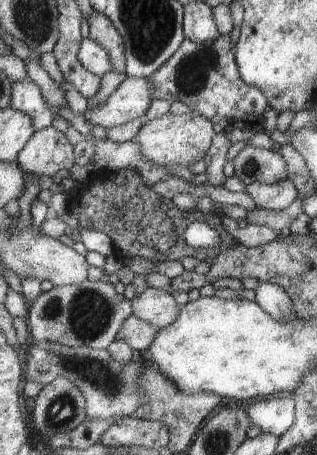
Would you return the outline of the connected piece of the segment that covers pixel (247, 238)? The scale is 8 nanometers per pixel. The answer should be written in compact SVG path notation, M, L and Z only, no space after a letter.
M216 207L215 211L221 215L221 221L223 221L223 229L227 230L235 239L238 239L240 243L243 243L245 247L257 247L259 245L267 245L272 241L279 238L279 232L275 229L271 229L269 226L260 226L247 223L243 227L237 226L237 220L221 213L219 207Z

